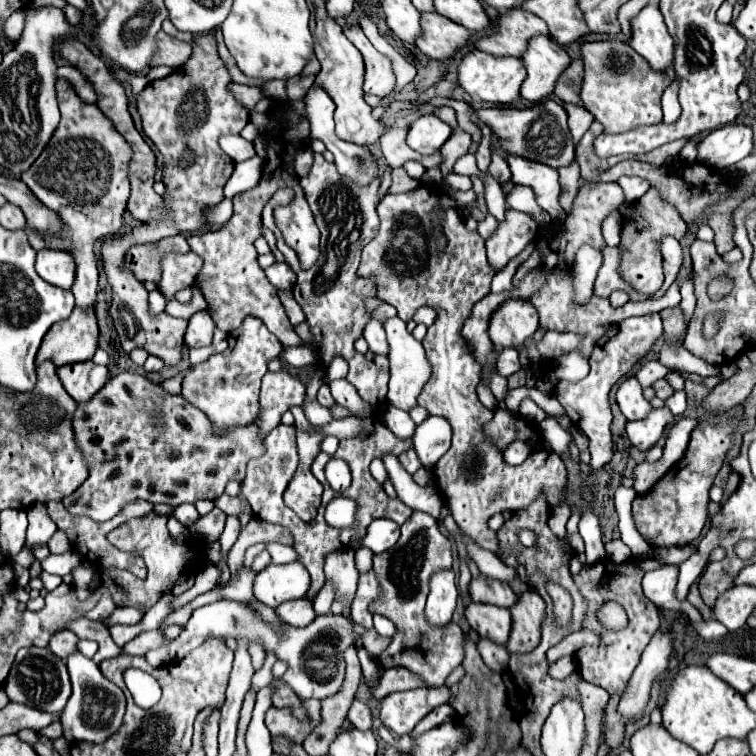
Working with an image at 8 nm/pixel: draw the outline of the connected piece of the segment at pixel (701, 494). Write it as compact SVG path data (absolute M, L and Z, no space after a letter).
M744 414L736 418L718 420L712 416L702 416L700 424L692 430L688 450L682 460L678 460L666 474L660 478L648 494L636 496L632 502L632 520L636 530L652 546L686 546L692 544L704 530L708 522L708 490L714 484L716 474L720 472L728 450L734 446L736 430L746 422Z

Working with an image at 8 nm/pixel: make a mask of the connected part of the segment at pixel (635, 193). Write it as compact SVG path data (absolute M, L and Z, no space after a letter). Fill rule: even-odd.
M622 176L618 178L618 184L624 190L624 196L628 202L636 202L636 198L644 196L650 188L650 182L644 178L636 178L636 176Z

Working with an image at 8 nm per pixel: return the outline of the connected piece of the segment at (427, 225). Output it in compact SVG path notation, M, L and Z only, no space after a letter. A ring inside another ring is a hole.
M428 186L416 188L406 194L386 194L378 206L376 206L378 218L380 218L380 230L376 238L364 246L362 250L362 262L358 268L358 274L364 278L374 278L376 282L376 296L382 302L392 304L397 310L400 319L408 322L412 319L416 310L422 306L432 306L436 310L436 322L428 328L426 338L422 340L422 346L426 350L426 358L432 366L432 376L424 384L424 390L420 392L418 404L428 410L428 414L442 416L450 422L452 426L452 448L440 458L440 462L434 466L434 476L438 490L442 496L448 500L448 508L460 526L460 530L468 532L482 548L488 548L496 552L498 548L498 538L496 532L488 530L486 520L492 514L502 513L502 510L522 510L530 502L536 500L536 496L544 490L546 500L550 506L556 506L560 498L560 490L566 486L566 466L562 458L554 452L534 452L534 460L524 460L520 466L508 466L502 458L500 450L494 450L486 444L484 436L478 434L482 432L482 424L492 418L492 410L488 410L476 394L476 386L480 382L480 364L476 364L472 350L468 344L464 344L464 338L460 334L464 320L470 316L472 304L482 300L490 292L490 280L494 278L496 270L492 270L492 264L486 258L486 248L484 248L484 238L478 232L470 232L458 212L458 208L442 208L440 204L440 192ZM434 212L440 212L440 230L446 238L446 246L438 248L436 242L436 228L434 228Z

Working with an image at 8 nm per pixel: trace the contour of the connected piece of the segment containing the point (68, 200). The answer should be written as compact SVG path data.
M62 78L56 82L56 96L62 112L60 126L36 162L22 172L22 180L44 206L60 216L64 226L48 236L48 242L52 248L66 250L74 258L76 278L70 290L76 298L76 306L86 308L96 304L98 258L94 246L96 242L114 236L122 226L130 196L126 166L132 150L112 122L94 104L84 104L74 88Z

